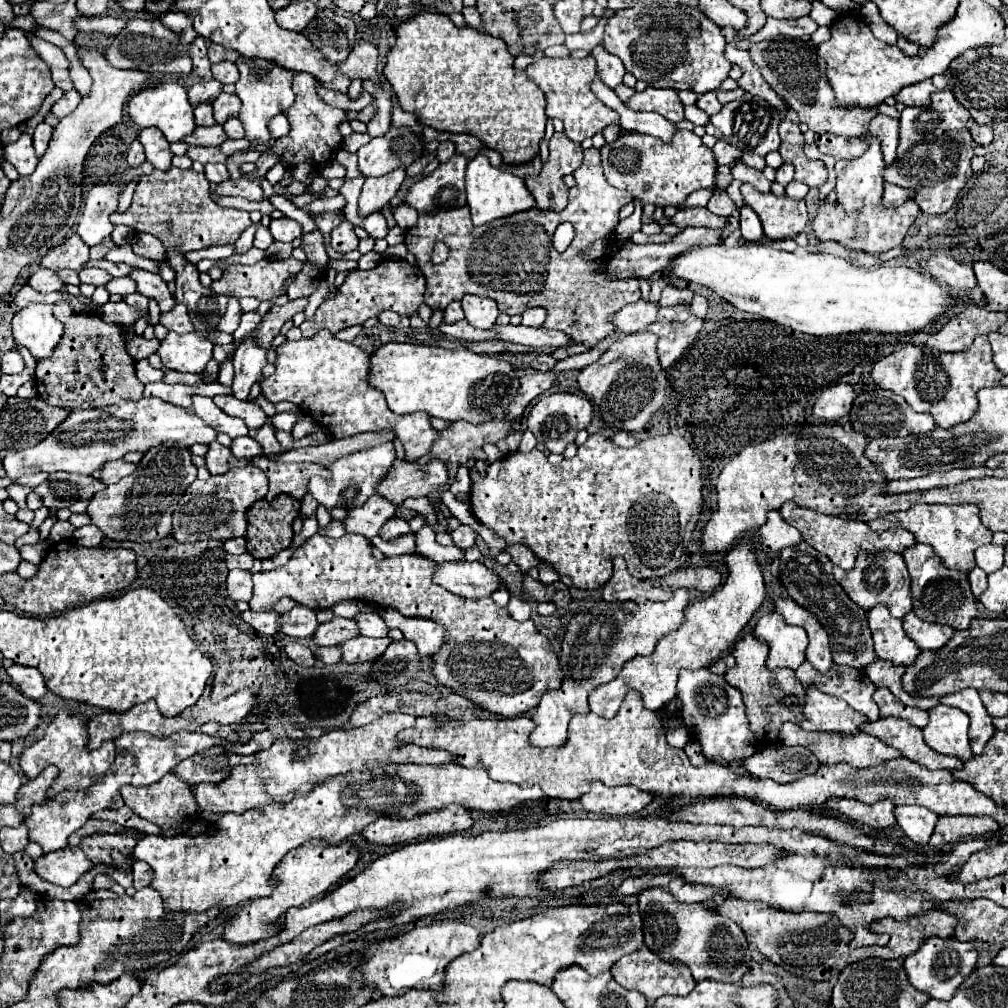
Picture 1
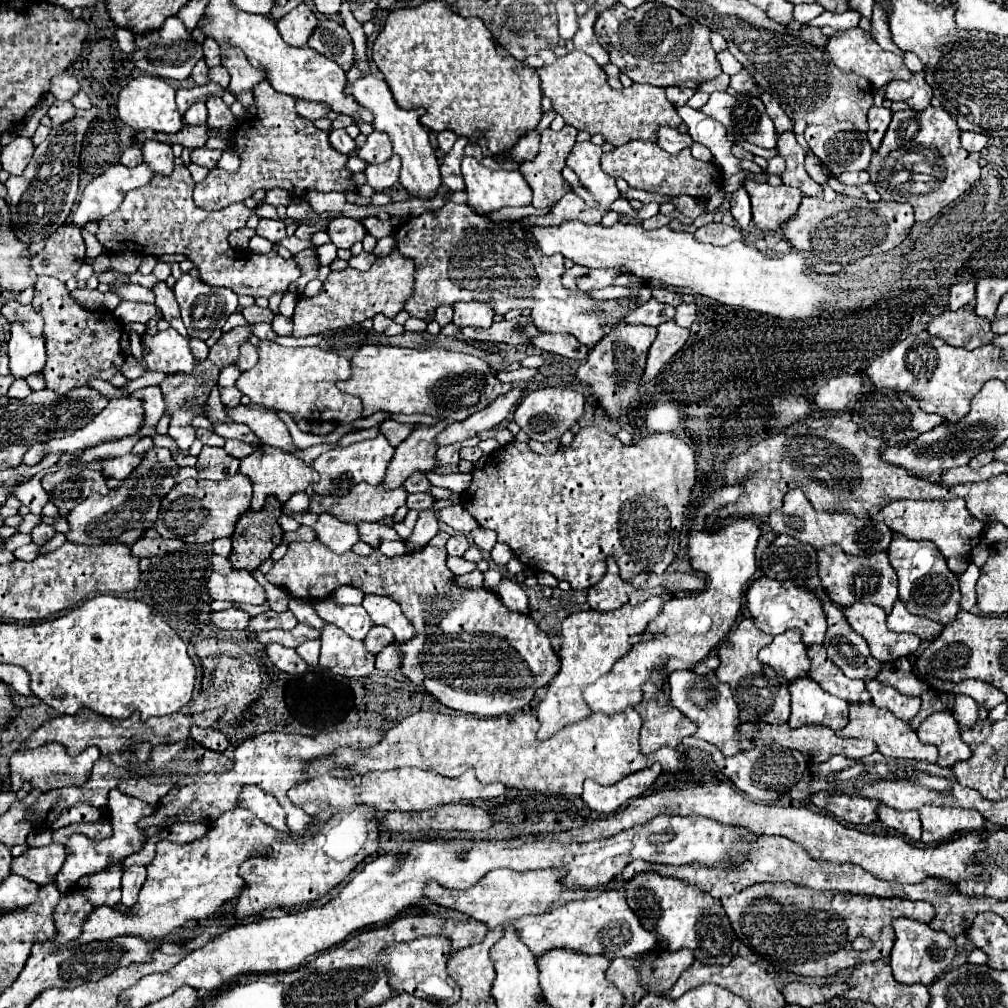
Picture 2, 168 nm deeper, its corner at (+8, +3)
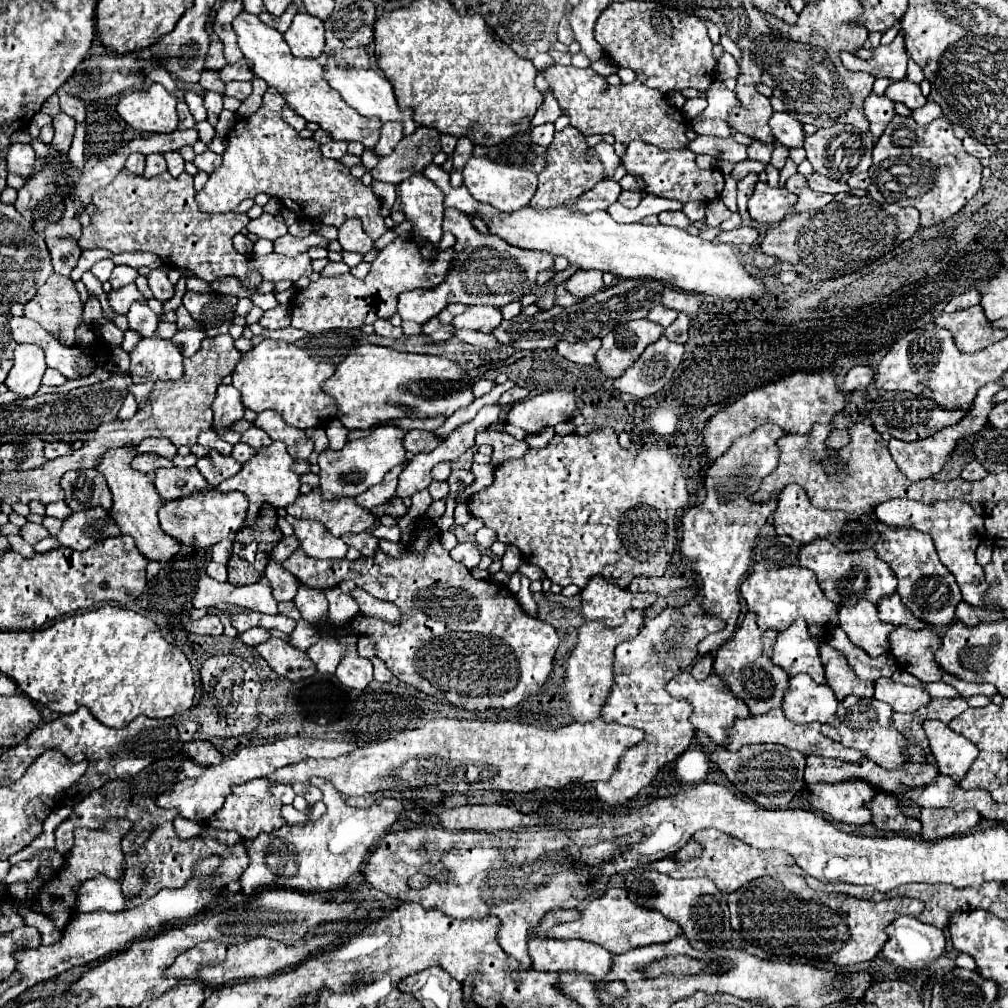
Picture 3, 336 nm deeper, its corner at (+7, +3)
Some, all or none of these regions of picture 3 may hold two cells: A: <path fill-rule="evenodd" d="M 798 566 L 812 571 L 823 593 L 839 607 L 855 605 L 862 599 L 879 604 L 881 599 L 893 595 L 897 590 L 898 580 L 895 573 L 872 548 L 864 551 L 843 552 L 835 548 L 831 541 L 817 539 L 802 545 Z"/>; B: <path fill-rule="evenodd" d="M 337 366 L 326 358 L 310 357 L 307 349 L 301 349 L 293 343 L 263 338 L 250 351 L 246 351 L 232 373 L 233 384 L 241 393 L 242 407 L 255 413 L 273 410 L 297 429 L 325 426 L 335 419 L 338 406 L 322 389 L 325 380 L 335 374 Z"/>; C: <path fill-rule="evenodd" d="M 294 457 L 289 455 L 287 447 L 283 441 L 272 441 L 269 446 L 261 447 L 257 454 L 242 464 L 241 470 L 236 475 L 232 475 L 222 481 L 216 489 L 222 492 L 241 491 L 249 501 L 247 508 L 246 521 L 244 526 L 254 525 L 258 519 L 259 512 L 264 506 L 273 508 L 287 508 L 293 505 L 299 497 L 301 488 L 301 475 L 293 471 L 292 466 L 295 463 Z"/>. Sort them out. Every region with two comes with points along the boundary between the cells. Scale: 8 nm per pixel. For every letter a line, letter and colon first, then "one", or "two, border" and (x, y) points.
A: one
B: one
C: one

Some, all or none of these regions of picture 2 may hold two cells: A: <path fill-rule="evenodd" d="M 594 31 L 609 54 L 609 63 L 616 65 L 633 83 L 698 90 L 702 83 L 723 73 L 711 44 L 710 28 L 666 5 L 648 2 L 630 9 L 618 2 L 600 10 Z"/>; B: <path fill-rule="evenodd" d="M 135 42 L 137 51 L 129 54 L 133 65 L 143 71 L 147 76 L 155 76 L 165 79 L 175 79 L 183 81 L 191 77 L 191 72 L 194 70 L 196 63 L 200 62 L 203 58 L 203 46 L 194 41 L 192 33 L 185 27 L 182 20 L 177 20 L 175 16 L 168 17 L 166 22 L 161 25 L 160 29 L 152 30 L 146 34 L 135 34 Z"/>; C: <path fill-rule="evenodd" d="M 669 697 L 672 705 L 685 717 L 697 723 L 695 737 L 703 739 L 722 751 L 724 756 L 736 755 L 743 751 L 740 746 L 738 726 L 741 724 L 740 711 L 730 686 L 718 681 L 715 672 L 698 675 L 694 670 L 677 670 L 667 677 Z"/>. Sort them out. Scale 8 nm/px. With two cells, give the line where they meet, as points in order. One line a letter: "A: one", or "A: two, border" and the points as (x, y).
A: one
B: one
C: one

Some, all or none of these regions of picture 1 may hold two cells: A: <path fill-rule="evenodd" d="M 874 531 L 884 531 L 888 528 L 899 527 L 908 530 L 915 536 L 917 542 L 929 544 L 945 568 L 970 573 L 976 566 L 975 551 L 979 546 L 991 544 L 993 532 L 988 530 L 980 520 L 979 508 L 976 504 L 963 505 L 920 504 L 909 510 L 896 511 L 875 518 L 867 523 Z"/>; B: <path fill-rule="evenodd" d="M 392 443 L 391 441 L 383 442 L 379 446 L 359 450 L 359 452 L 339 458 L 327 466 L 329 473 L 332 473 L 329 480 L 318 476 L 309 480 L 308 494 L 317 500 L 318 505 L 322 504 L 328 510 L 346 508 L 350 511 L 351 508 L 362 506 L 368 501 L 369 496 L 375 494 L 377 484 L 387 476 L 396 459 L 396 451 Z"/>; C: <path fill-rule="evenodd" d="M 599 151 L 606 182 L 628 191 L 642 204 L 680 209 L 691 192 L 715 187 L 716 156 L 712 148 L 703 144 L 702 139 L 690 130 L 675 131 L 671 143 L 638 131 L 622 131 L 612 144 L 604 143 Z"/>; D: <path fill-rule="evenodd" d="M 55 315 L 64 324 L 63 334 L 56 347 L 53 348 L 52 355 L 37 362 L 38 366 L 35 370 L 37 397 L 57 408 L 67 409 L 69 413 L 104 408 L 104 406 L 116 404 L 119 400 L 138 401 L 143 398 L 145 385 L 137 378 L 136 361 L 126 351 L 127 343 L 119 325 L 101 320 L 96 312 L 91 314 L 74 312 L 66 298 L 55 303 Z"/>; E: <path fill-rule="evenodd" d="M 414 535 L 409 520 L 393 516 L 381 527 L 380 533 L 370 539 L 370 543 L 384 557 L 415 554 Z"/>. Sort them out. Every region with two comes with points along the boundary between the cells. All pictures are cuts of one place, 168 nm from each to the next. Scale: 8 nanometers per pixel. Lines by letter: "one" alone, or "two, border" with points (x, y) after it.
A: one
B: one
C: one
D: one
E: two, border (412, 533), (410, 532), (388, 540), (377, 535)

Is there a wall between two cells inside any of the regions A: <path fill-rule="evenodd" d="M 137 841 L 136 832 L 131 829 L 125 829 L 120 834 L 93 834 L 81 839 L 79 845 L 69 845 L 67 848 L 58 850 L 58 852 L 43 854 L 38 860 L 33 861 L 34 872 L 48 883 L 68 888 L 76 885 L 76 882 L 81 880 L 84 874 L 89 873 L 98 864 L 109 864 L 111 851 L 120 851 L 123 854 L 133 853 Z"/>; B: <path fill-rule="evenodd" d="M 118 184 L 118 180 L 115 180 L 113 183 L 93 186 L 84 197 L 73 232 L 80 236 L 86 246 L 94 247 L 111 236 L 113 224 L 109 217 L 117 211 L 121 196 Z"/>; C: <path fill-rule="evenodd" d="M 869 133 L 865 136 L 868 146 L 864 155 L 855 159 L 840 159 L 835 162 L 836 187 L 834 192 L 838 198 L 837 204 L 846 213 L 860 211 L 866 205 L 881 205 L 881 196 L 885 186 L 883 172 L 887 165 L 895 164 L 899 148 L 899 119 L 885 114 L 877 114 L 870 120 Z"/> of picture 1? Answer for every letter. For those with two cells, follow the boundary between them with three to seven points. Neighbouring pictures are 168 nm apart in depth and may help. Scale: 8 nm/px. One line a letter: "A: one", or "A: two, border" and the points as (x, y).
A: two, border (79, 844), (83, 852), (97, 864)
B: one
C: two, border (868, 133), (879, 142), (883, 162), (886, 165)

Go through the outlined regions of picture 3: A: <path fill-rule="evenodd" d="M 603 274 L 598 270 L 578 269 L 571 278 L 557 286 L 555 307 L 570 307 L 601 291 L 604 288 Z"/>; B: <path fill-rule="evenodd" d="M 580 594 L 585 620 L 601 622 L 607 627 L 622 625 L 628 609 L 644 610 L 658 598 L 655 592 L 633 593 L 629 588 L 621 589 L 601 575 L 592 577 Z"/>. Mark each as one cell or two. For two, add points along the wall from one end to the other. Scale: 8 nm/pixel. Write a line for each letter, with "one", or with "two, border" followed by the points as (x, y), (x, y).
A: two, border (568, 279), (565, 283), (566, 289), (581, 298)
B: one

